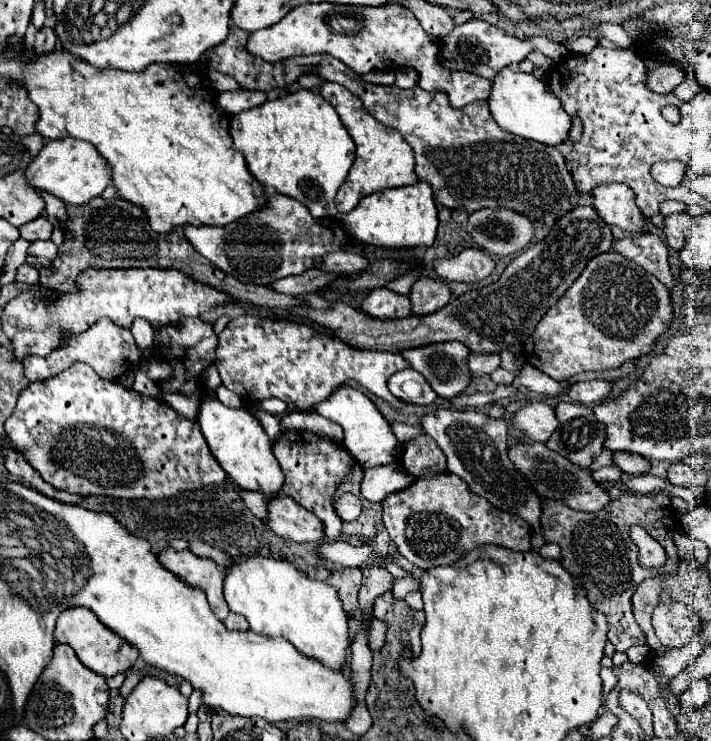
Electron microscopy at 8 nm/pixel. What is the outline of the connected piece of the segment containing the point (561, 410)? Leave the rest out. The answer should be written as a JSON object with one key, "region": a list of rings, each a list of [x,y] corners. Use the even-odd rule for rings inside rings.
{"region":[[[561,401],[561,403],[555,407],[555,413],[557,413],[559,427],[553,431],[551,439],[549,439],[545,445],[547,445],[551,451],[567,457],[573,465],[577,465],[577,467],[581,467],[581,469],[587,469],[587,467],[593,463],[593,459],[599,457],[601,451],[603,451],[605,427],[597,421],[593,409],[587,407],[587,405]]]}

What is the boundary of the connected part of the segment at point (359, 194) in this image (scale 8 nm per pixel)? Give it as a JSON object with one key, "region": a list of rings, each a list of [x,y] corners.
{"region":[[[325,81],[321,85],[319,93],[339,113],[339,117],[341,117],[347,133],[351,135],[351,139],[355,143],[355,161],[353,161],[353,167],[349,169],[349,175],[347,175],[345,183],[339,187],[339,191],[335,195],[337,209],[341,213],[353,211],[355,205],[365,195],[371,195],[371,193],[377,193],[377,191],[383,191],[383,189],[389,189],[389,187],[413,185],[417,181],[417,175],[413,171],[413,167],[415,167],[413,153],[411,153],[409,145],[405,145],[405,139],[399,133],[395,133],[395,129],[389,129],[389,127],[381,125],[379,121],[375,121],[375,117],[365,111],[363,103],[353,93],[349,93],[343,85]]]}

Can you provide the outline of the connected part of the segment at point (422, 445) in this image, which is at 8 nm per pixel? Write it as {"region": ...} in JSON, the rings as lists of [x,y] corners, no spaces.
{"region":[[[425,433],[425,435],[419,435],[413,441],[405,443],[401,463],[409,475],[419,477],[425,467],[445,469],[445,455],[441,453],[439,445]]]}

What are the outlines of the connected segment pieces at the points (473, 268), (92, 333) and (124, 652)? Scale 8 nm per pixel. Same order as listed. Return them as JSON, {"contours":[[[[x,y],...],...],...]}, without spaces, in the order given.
{"contours":[[[[465,249],[459,255],[441,261],[443,267],[437,267],[437,273],[447,281],[475,283],[487,279],[495,269],[495,261],[491,259],[491,255],[481,249]]],[[[97,321],[95,325],[91,325],[85,333],[77,333],[71,337],[71,341],[65,347],[55,349],[53,353],[49,353],[47,357],[37,357],[37,355],[27,355],[23,359],[25,365],[25,375],[29,381],[39,381],[39,379],[49,379],[55,377],[57,373],[65,371],[69,365],[73,363],[87,363],[89,367],[93,367],[93,371],[109,381],[115,381],[119,377],[123,377],[125,373],[131,371],[131,367],[137,367],[141,363],[141,351],[133,341],[133,335],[129,333],[129,329],[121,329],[119,325],[113,325],[113,321]]],[[[73,607],[59,615],[57,627],[55,627],[55,641],[69,645],[75,651],[77,659],[87,669],[91,669],[93,673],[103,675],[103,677],[113,677],[117,673],[125,673],[125,669],[131,667],[139,657],[139,651],[131,643],[127,643],[117,633],[113,633],[107,625],[103,625],[93,615],[91,609],[85,609],[85,607]]]]}

